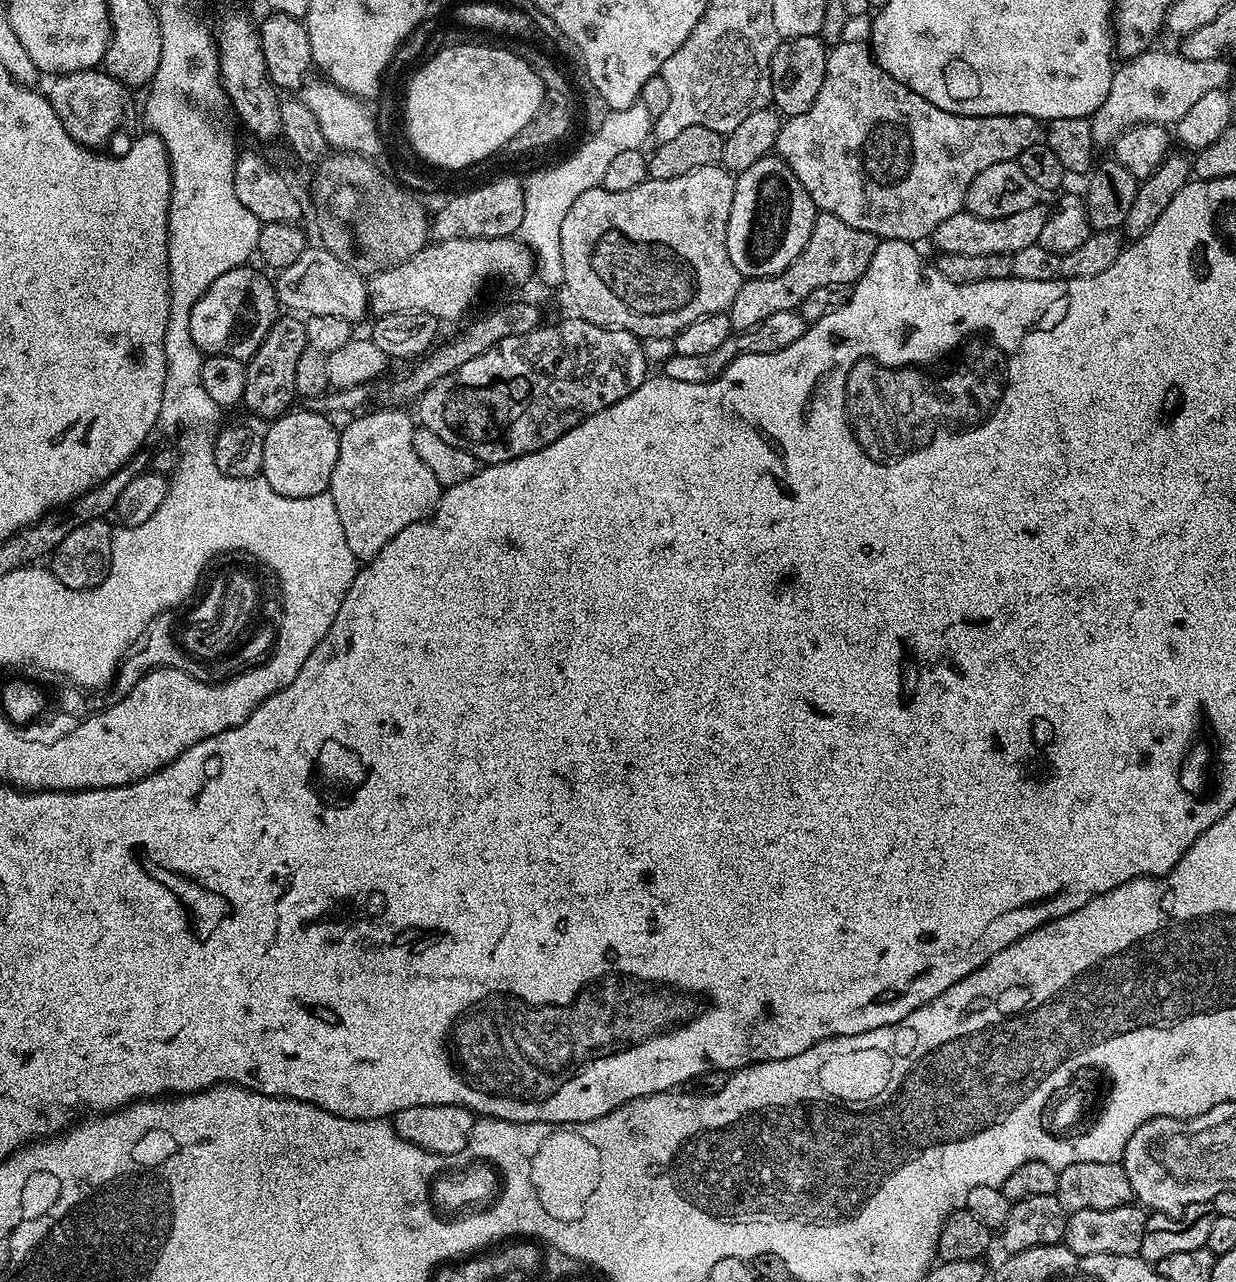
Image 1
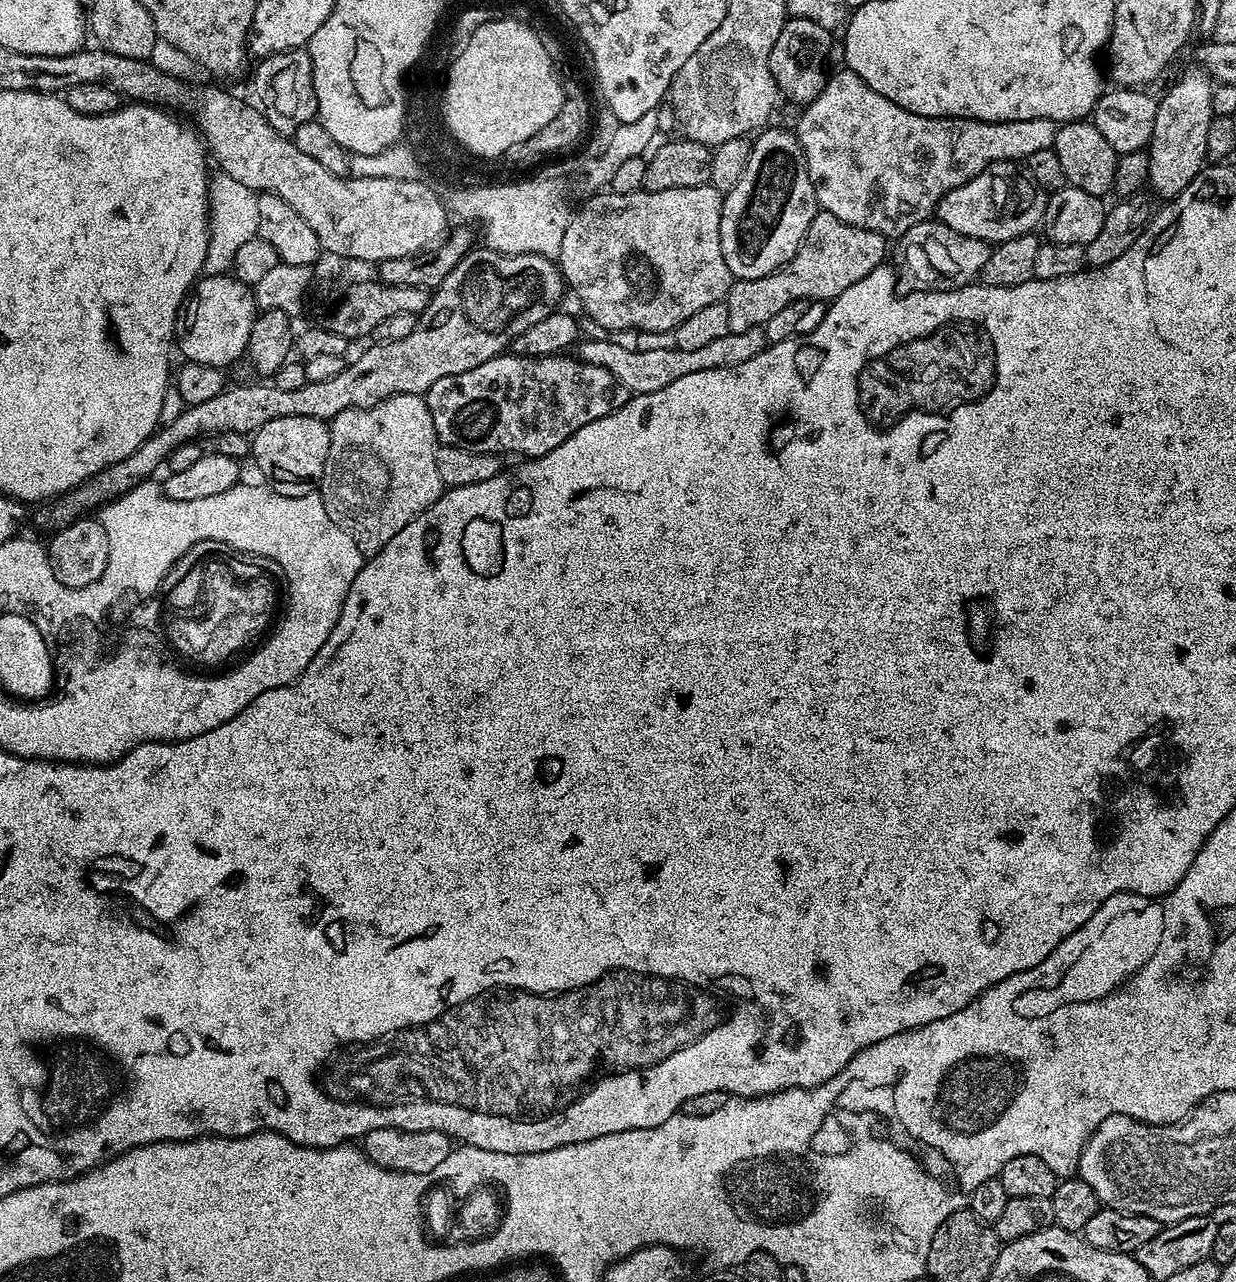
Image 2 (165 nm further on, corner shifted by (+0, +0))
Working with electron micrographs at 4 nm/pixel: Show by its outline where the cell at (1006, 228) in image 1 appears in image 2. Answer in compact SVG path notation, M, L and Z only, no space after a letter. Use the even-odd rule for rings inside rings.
M935 218L918 222L918 226L910 226L904 236L899 237L900 252L904 255L904 268L917 280L917 285L928 290L947 290L964 288L979 277L982 266L986 266L986 258L990 258L992 248L978 238L966 238L966 234L958 234L958 230L950 230L950 226L940 223Z

